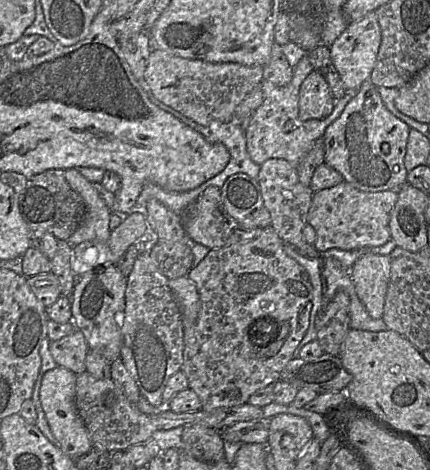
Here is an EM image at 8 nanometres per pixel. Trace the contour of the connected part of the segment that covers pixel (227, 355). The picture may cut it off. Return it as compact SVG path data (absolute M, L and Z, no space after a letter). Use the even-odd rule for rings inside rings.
M268 226L263 228L261 233L256 238L250 241L238 242L229 246L210 249L209 253L205 256L205 258L197 266L194 266L190 269L190 271L187 273L187 277L195 283L201 303L200 311L196 320L194 322L184 322L183 325L184 350L181 371L185 373L188 379L188 388L193 390L198 395L202 404L202 410L207 412L219 408L235 407L245 404L248 402L250 396L253 395L257 390L279 381L281 372L286 367L288 362L298 356L298 345L300 344L308 330L310 322L310 313L312 309L313 287L310 282L309 275L303 266L301 266L296 260L291 258L285 252L285 243L277 235L274 229L271 226ZM263 318L270 318L276 321L278 323L279 331L279 322L287 321L290 325L289 333L286 336L284 344L281 347L280 351L275 356L266 359L259 358L256 355L256 346L259 344L263 344L263 342L259 342L255 337L257 331L257 327L255 327L255 322Z

